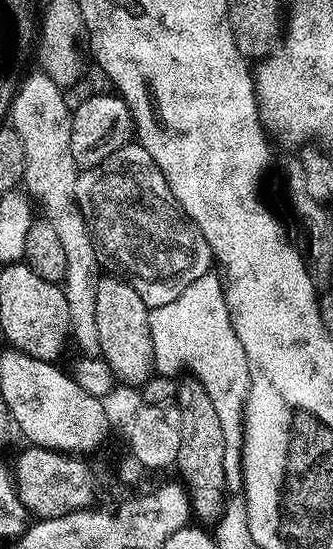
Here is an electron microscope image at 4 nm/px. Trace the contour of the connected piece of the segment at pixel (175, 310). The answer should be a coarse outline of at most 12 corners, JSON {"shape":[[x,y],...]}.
{"shape":[[204,271],[150,309],[153,368],[187,363],[225,430],[223,487],[243,491],[249,358],[224,281]]}

